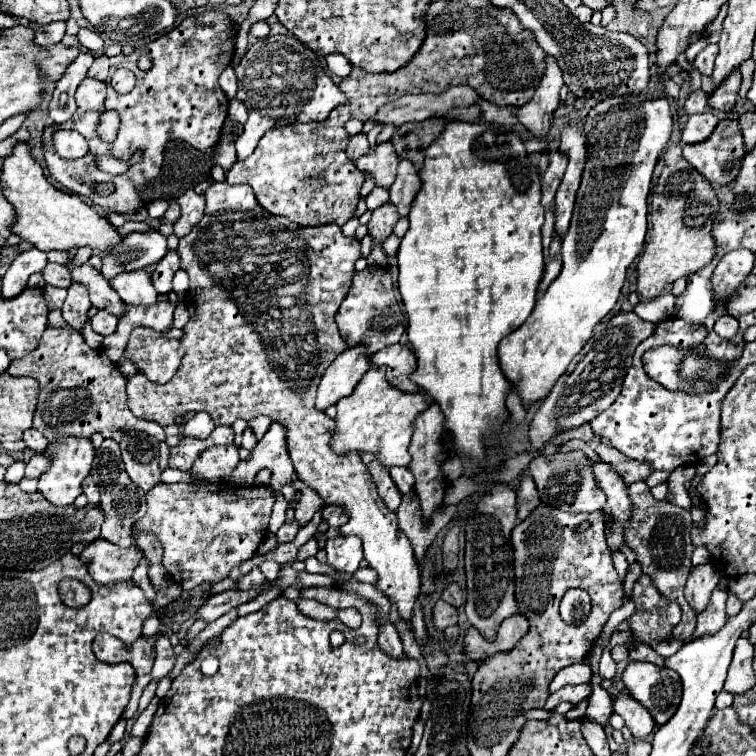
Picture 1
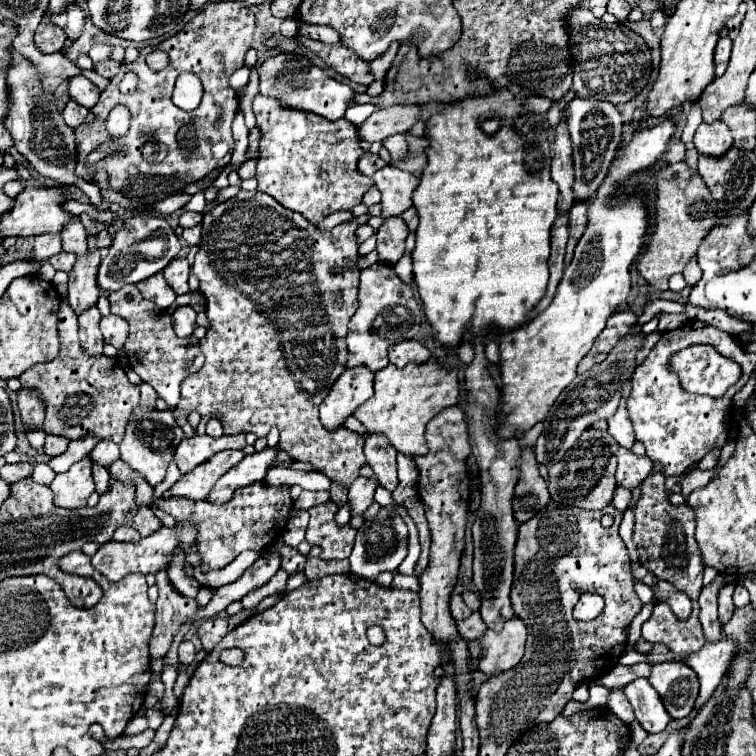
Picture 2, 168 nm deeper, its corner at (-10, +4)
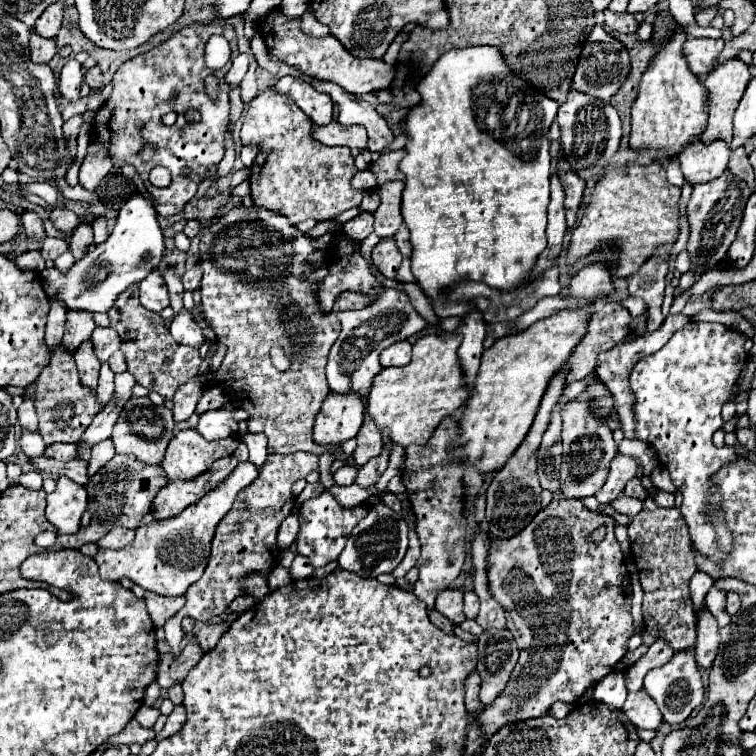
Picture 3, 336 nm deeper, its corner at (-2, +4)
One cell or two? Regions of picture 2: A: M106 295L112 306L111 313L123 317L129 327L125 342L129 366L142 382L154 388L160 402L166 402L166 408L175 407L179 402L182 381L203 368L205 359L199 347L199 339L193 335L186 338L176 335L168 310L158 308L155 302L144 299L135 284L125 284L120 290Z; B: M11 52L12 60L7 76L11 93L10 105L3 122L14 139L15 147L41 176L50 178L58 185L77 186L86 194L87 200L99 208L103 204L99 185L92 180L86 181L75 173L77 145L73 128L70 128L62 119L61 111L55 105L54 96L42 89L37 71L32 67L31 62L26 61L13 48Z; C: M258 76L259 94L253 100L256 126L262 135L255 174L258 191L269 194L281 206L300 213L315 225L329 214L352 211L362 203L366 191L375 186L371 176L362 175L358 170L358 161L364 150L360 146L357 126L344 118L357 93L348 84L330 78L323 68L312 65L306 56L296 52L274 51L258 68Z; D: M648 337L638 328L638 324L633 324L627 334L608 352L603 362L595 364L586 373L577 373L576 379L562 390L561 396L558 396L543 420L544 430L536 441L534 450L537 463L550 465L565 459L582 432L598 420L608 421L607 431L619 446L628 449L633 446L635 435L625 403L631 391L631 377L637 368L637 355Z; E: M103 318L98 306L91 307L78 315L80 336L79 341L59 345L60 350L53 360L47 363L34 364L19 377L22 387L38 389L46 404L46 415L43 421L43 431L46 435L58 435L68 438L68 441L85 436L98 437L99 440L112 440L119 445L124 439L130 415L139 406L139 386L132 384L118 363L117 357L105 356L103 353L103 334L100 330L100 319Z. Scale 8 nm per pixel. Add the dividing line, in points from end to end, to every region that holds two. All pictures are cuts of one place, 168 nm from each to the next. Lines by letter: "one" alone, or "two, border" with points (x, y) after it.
A: one
B: one
C: two, border (259, 92), (293, 109), (311, 111), (331, 120), (343, 117)
D: two, border (629, 382), (622, 388), (620, 402), (608, 420)
E: two, border (79, 340), (81, 345), (92, 355), (102, 354)

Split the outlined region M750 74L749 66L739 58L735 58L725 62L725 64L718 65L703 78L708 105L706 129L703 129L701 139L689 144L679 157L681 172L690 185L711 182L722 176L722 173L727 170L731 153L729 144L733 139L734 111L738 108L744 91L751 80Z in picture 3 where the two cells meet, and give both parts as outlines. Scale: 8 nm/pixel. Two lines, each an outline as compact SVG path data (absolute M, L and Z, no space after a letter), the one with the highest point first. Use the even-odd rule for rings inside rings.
M739 58L732 59L725 62L725 64L718 65L711 70L709 75L703 78L703 83L707 92L708 118L706 129L703 129L701 141L703 144L712 144L716 140L723 140L731 144L733 139L733 117L734 111L738 108L740 100L744 95L751 80L751 69L744 64Z
M701 139L689 144L680 153L679 164L686 182L706 184L727 170L731 150L728 143L716 140L712 144L703 144Z

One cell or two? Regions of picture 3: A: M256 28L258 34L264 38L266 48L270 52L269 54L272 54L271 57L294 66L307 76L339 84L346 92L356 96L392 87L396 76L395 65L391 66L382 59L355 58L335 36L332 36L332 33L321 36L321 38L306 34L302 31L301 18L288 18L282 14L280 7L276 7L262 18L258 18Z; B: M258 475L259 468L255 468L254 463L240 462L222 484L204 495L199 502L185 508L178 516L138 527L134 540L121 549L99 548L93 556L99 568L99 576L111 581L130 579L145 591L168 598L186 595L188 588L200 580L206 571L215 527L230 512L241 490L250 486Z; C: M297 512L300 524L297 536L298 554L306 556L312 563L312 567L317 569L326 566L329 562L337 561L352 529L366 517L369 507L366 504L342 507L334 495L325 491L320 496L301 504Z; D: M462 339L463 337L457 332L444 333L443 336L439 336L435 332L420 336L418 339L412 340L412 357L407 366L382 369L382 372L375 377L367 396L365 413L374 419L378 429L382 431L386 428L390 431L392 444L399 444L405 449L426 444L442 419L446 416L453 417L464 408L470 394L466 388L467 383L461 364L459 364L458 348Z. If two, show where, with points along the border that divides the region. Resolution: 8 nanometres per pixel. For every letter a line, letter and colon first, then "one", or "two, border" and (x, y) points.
A: one
B: one
C: one
D: one

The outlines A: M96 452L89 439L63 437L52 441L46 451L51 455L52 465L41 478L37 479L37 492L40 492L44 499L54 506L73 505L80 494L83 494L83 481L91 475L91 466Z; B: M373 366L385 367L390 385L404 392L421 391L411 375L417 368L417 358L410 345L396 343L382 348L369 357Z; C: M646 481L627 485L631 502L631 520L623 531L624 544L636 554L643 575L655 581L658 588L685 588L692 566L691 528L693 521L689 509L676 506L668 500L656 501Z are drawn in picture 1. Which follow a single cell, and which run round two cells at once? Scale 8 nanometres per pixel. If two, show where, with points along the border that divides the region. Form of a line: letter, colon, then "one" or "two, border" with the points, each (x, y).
A: one
B: one
C: one

